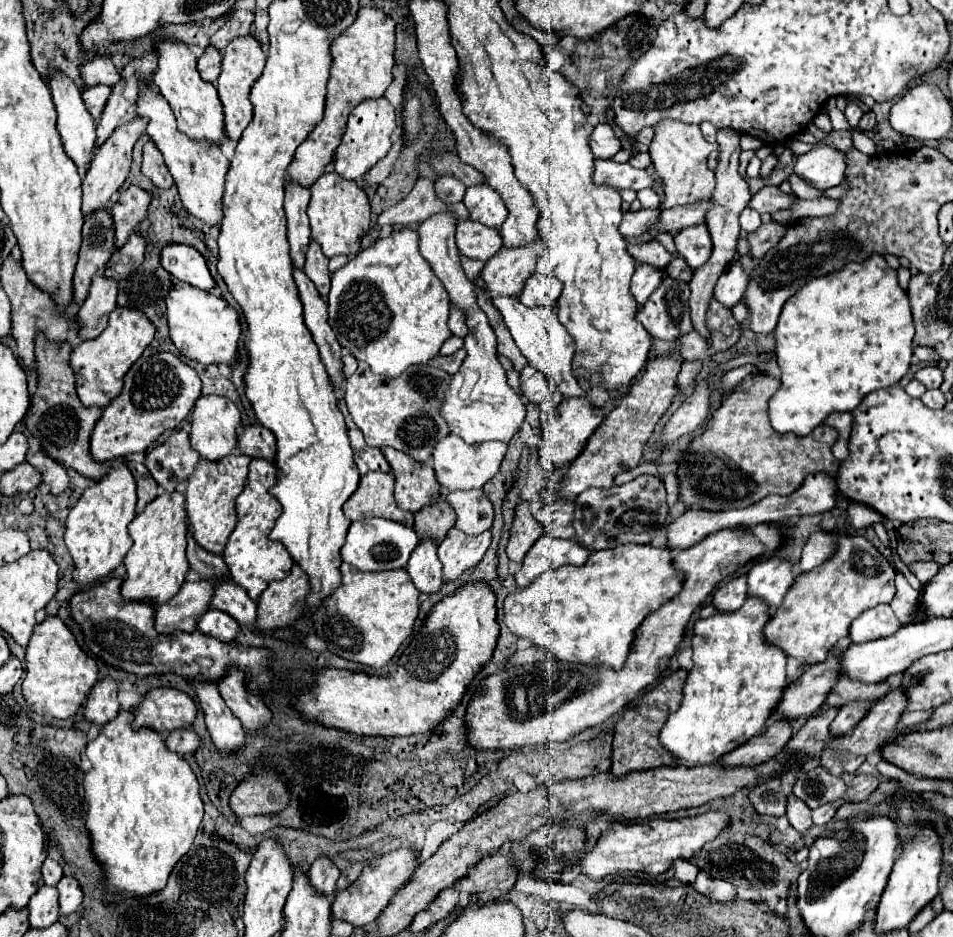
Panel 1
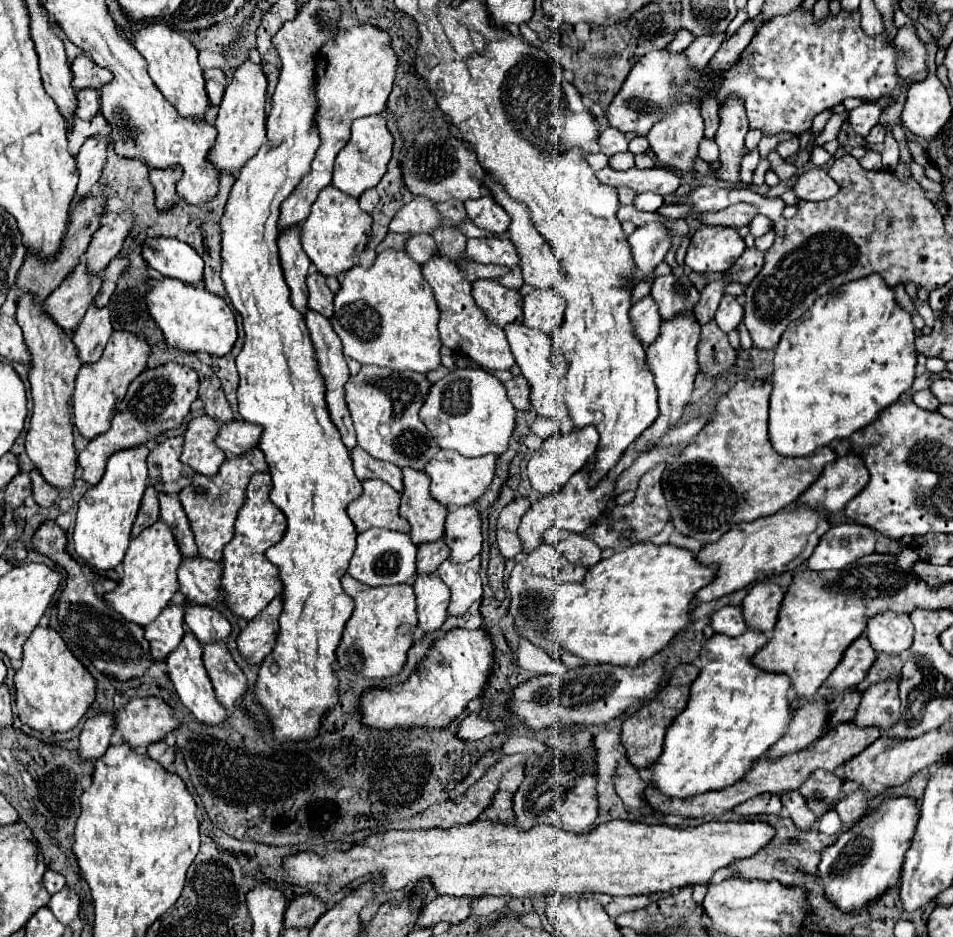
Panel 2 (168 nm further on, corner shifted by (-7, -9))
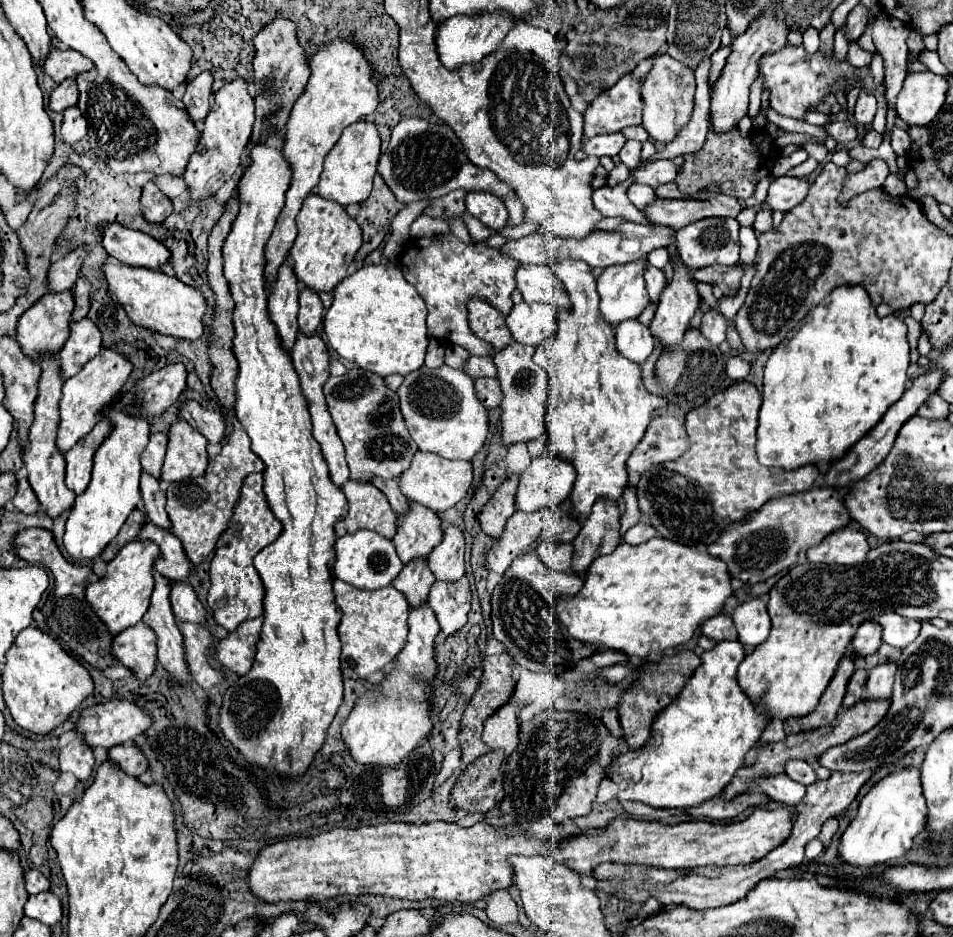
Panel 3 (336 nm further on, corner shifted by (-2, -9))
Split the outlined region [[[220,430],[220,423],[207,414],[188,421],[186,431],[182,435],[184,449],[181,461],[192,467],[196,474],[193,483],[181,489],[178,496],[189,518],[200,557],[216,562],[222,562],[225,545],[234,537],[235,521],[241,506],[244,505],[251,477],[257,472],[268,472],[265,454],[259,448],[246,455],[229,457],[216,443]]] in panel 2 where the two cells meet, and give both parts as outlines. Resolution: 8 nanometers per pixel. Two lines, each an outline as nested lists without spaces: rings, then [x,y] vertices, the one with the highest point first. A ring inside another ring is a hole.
[[[204,414],[188,421],[184,438],[181,461],[196,473],[211,476],[217,474],[223,462],[229,458],[216,439],[220,433],[220,423]]]
[[[259,448],[246,455],[229,457],[223,462],[217,474],[208,476],[196,473],[193,483],[181,489],[178,499],[189,518],[200,557],[222,562],[225,545],[235,534],[235,521],[241,506],[244,505],[247,486],[257,472],[268,472],[265,454]]]

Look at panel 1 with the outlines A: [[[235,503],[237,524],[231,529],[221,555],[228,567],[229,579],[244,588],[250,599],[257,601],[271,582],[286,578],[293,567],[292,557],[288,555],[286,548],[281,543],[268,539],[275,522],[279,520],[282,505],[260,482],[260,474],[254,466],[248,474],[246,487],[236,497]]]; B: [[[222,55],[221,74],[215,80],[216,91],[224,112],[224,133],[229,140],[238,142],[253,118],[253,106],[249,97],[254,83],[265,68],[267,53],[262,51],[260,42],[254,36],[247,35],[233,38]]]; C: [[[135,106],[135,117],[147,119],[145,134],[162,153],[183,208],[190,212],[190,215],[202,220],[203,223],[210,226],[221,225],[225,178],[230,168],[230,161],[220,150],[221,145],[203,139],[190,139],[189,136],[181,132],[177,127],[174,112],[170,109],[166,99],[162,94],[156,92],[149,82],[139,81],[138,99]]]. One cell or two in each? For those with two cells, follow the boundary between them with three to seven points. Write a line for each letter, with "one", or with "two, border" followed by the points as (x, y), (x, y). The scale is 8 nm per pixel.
A: one
B: one
C: one

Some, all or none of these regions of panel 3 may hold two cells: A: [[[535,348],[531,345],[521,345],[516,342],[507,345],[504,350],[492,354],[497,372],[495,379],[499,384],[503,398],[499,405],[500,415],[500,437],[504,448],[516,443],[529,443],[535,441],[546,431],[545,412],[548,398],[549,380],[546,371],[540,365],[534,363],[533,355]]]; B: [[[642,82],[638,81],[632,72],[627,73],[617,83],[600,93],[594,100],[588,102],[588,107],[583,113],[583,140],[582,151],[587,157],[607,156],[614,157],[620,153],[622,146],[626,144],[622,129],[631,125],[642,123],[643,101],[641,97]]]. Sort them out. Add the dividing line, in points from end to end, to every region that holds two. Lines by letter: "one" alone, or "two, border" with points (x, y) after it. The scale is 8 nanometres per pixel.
A: one
B: two, border (621, 132), (595, 134), (584, 141)

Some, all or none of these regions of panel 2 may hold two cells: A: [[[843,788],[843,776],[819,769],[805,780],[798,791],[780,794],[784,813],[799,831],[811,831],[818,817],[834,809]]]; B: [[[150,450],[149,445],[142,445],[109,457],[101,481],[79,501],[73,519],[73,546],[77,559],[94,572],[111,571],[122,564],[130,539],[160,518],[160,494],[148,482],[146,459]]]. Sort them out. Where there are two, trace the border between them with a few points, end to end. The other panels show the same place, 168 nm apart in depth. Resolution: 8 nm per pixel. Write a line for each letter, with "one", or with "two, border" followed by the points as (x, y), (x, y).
A: two, border (799, 790), (798, 792), (804, 799), (806, 806), (817, 817)
B: two, border (149, 483), (143, 491), (138, 511), (131, 527), (132, 536)

